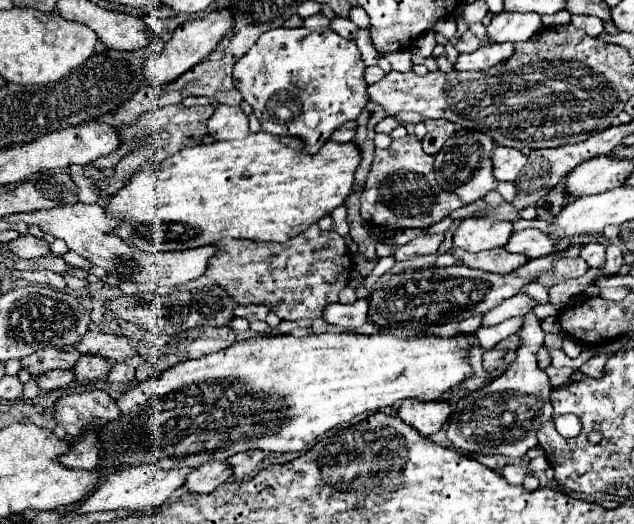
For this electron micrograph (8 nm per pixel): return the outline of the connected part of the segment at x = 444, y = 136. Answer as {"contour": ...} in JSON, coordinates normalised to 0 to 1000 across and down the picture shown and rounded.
{"contour":[[[661,223],[664,235],[670,235],[674,242],[674,258],[667,265],[667,288],[674,288],[677,296],[686,296],[696,288],[699,273],[718,258],[718,239],[705,227],[674,227],[674,223]]]}

